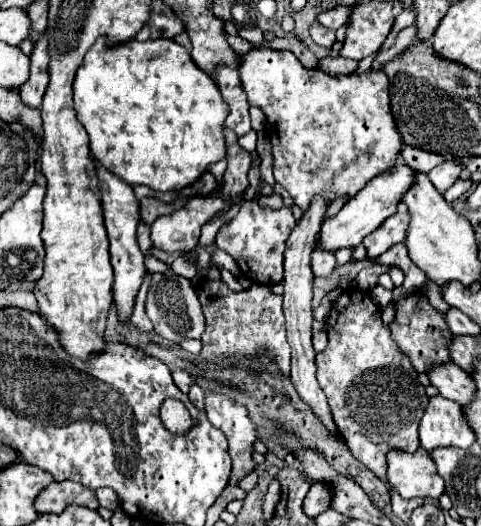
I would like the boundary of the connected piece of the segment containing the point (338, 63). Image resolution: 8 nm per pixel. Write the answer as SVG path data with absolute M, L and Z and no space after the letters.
M326 56L318 62L318 68L326 74L352 74L358 68L358 62L346 62L346 58Z

